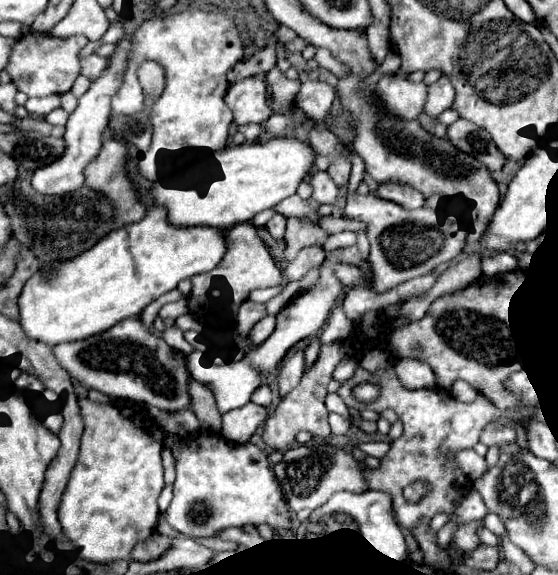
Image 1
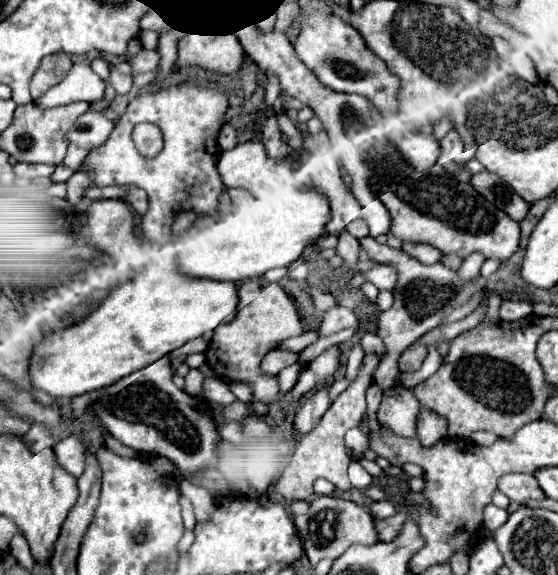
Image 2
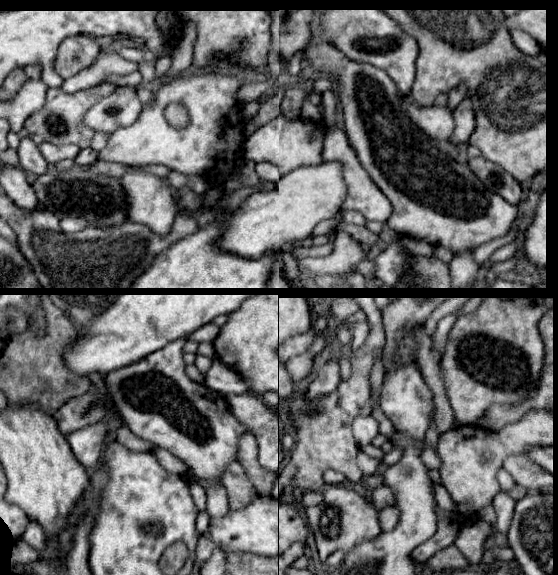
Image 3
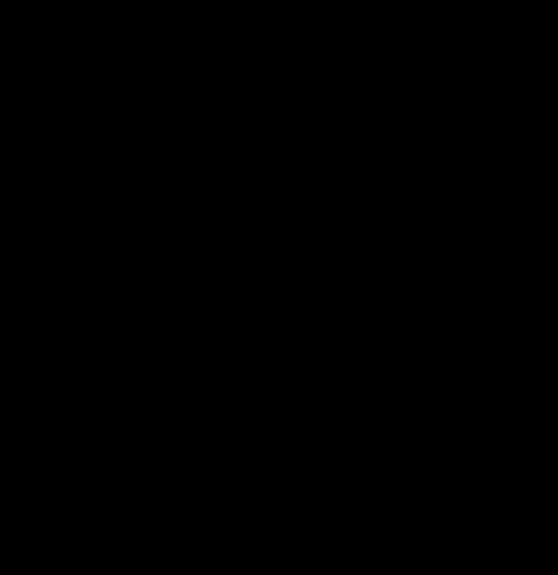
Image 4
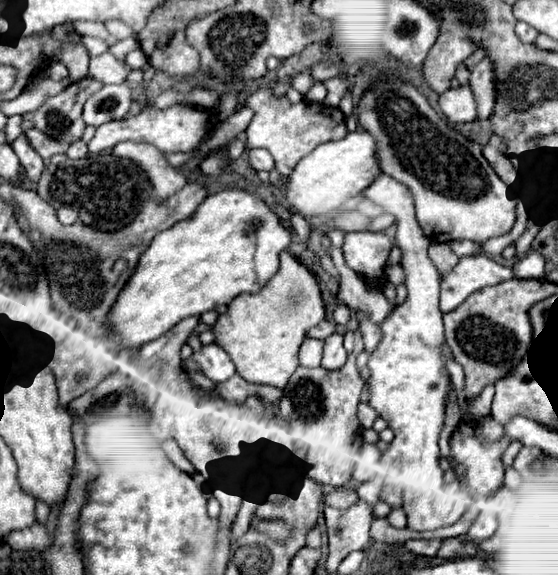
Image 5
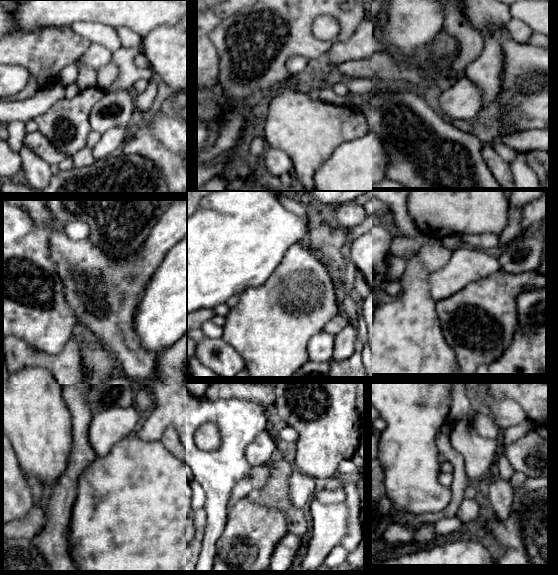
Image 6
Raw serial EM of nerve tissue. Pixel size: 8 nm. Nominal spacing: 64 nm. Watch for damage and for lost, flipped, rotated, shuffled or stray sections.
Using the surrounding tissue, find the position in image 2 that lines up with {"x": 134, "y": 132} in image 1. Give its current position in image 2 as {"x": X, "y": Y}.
{"x": 128, "y": 196}

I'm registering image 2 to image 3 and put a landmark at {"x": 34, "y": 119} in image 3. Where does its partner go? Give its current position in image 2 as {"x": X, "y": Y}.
{"x": 6, "y": 138}

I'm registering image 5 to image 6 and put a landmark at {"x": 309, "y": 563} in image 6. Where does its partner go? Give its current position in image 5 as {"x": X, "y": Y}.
{"x": 324, "y": 572}

